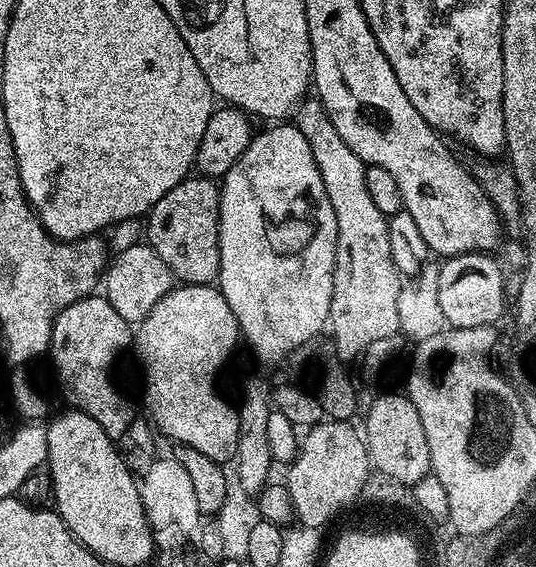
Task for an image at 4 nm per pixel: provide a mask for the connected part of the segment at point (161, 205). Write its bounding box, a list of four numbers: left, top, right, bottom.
[146,174,220,285]

